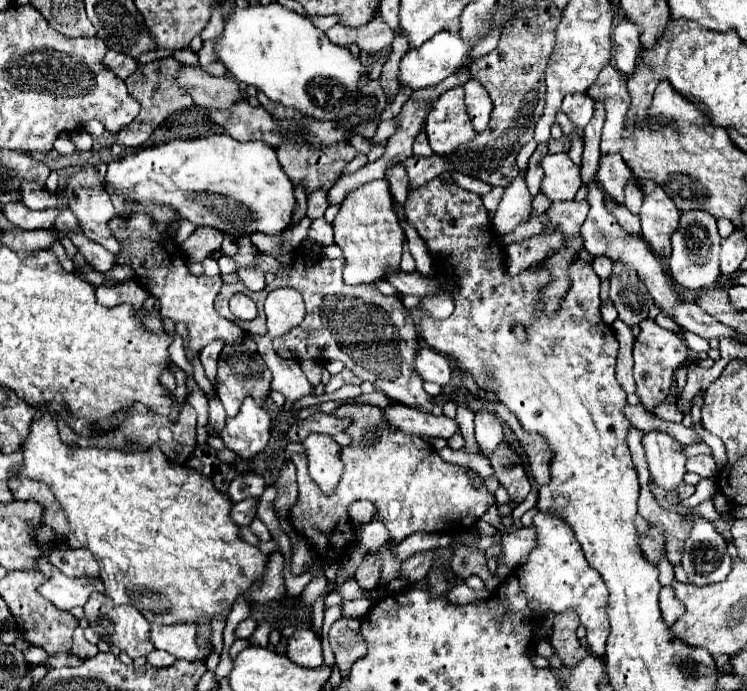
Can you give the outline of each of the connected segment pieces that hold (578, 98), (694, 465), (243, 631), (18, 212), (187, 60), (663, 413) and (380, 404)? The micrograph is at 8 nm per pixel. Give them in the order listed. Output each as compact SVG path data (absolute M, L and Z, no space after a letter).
M567 94L563 98L561 104L561 112L565 112L569 116L571 122L575 122L575 126L583 128L593 114L593 100L587 94Z
M693 456L693 458L687 458L685 468L687 468L687 472L699 474L701 478L711 478L713 474L717 474L717 466L715 466L715 460L711 456Z
M247 618L235 628L235 636L237 638L249 638L255 632L255 628L257 628L257 622L253 618Z
M9 202L1 206L1 212L5 218L15 224L21 230L39 230L39 228L53 228L55 218L59 212L55 210L43 210L43 212L33 212L21 202Z
M181 49L175 51L173 58L184 64L199 65L196 53L190 49Z
M661 404L655 408L655 416L671 422L681 422L683 420L683 410L677 404Z
M371 392L371 394L363 394L355 400L355 404L371 404L371 406L377 406L377 408L385 408L391 404L389 398L385 398L381 392Z

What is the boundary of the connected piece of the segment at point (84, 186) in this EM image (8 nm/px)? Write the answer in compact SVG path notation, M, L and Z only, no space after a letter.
M89 166L89 168L79 170L77 174L73 174L73 176L69 178L65 196L67 196L67 206L73 210L73 214L77 216L77 220L79 220L79 224L81 224L81 228L83 228L83 234L85 234L89 240L105 246L109 252L119 254L119 252L123 250L123 244L113 236L113 232L111 232L111 228L109 228L109 220L113 218L115 208L113 208L113 204L111 204L111 198L109 198L109 194L107 194L107 190L105 190L105 188L101 186L101 182L99 182L97 170L95 170L93 166Z

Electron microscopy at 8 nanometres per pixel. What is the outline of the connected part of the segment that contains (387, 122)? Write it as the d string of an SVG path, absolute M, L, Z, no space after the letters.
M383 119L377 124L377 132L371 140L366 140L370 145L370 142L381 142L381 139L389 139L391 134L393 134L393 124L395 124L394 119Z

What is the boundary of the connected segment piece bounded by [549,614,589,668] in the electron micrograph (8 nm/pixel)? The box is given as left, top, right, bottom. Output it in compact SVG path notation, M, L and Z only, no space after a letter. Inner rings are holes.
M557 614L553 624L553 634L549 638L549 644L555 648L555 656L563 662L565 668L573 668L581 658L585 658L589 652L579 646L579 640L575 636L579 622L575 614ZM581 648L581 656L579 656Z

